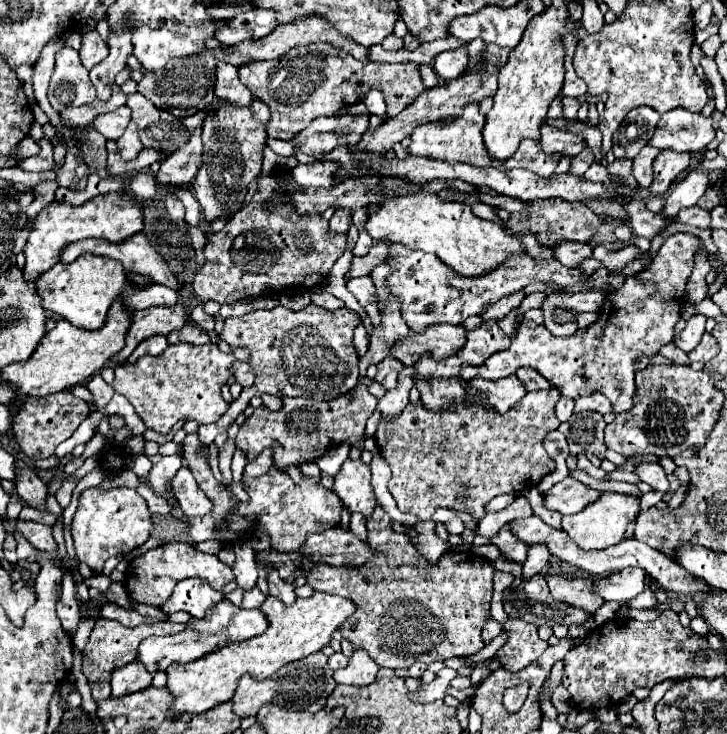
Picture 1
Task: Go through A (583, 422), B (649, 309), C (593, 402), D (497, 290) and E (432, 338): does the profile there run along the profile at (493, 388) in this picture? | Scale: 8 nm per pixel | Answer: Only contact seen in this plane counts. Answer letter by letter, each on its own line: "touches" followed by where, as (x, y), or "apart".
A: apart
B: touches (490, 380)
C: apart
D: apart
E: apart

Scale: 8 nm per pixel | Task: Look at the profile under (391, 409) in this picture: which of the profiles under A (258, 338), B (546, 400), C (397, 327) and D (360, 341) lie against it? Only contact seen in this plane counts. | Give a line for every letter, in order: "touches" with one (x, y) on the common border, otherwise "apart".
A: apart
B: touches (396, 416)
C: apart
D: apart

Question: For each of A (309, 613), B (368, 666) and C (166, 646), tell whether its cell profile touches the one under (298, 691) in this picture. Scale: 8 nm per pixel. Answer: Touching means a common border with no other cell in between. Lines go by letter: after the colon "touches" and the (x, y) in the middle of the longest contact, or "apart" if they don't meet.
A: touches (272, 674)
B: touches (334, 678)
C: apart

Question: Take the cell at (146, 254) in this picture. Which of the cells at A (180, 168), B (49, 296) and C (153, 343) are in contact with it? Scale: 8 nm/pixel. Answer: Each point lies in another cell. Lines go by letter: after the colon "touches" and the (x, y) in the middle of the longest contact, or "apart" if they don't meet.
A: apart
B: touches (98, 255)
C: apart

